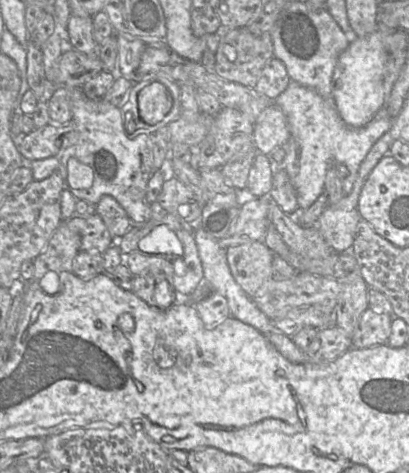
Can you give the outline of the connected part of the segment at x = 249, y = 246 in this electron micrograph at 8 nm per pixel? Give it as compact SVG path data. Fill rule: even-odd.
M251 241L227 249L227 262L234 280L249 298L273 277L273 252L260 241Z

